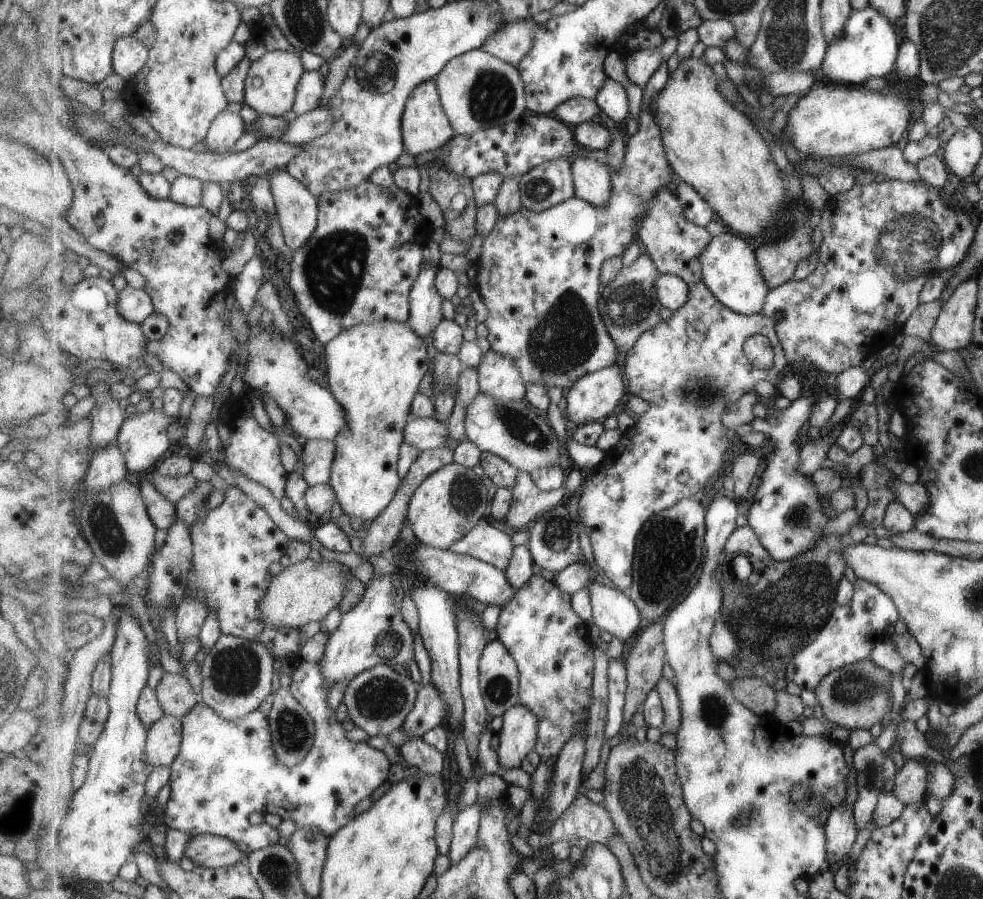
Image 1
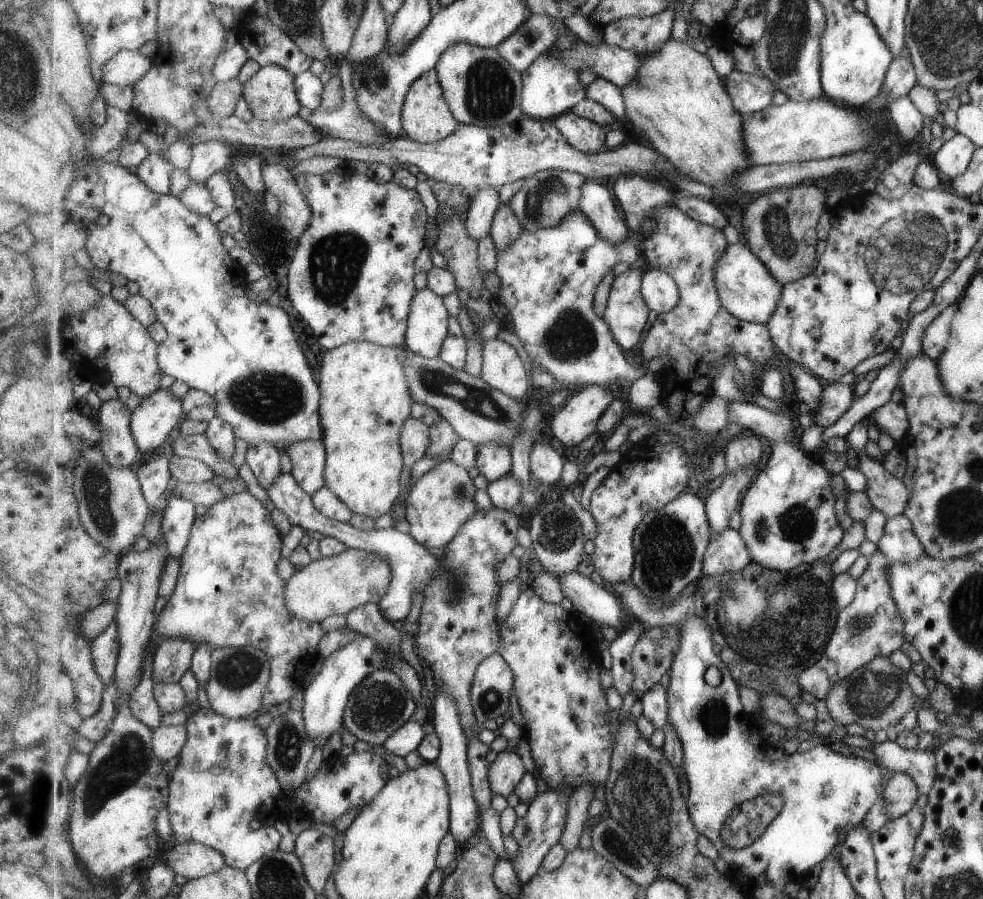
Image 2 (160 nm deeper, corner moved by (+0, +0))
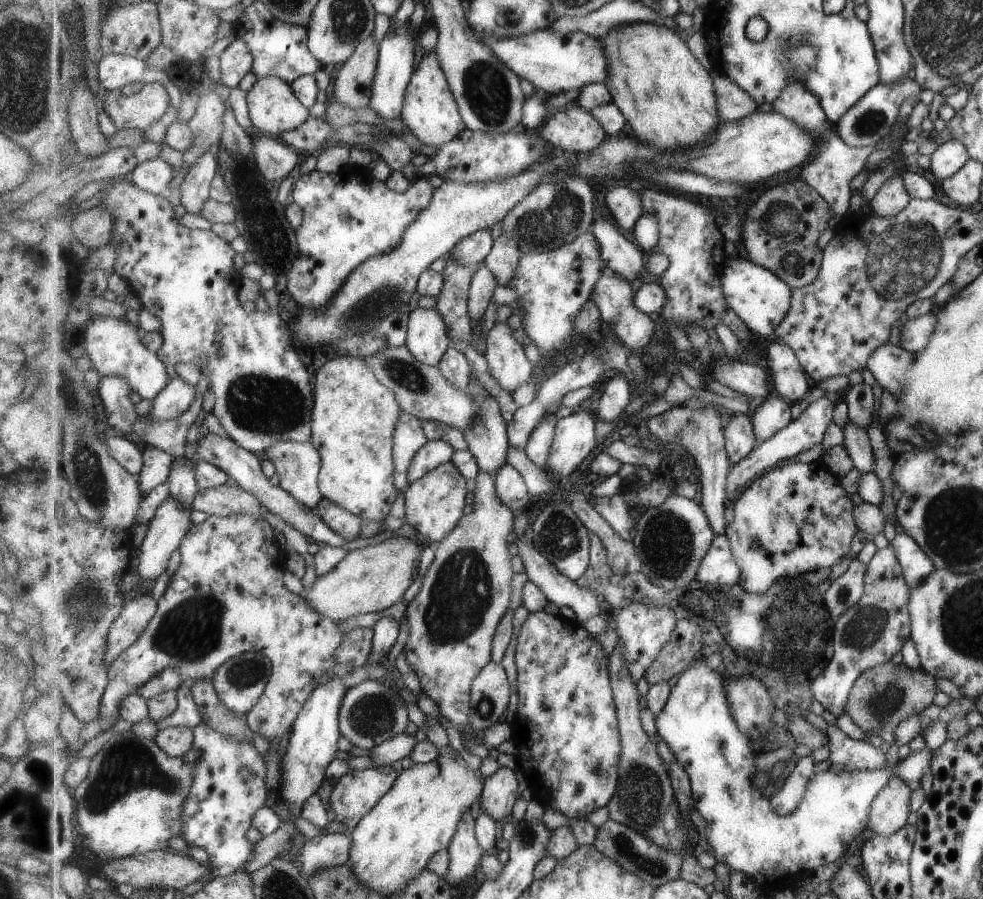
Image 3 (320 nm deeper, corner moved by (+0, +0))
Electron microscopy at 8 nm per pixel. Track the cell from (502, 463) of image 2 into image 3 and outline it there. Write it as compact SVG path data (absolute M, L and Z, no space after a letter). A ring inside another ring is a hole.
M472 378L469 388L471 388L469 394L473 396L475 406L479 410L479 416L477 416L477 422L473 424L473 428L467 428L467 432L464 434L469 442L471 453L477 458L480 472L496 475L503 466L508 464L507 456L509 456L509 448L511 448L508 426L501 414L499 402L485 390L485 386L479 380Z

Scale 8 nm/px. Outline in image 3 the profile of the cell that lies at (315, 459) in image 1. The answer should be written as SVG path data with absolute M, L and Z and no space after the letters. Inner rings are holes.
M296 441L277 442L277 445L271 446L262 456L275 462L277 473L280 476L279 485L283 486L286 492L293 494L296 500L301 500L301 503L307 507L316 509L324 498L319 487L323 458L321 458L321 452L317 446Z

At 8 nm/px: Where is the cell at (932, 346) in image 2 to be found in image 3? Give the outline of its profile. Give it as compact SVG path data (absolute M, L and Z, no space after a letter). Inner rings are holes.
M929 312L915 319L908 319L900 329L898 346L907 352L917 353L927 342L933 332L937 316Z

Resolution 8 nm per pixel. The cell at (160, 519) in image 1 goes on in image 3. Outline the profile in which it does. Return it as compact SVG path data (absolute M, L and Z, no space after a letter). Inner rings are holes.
M155 446L147 448L143 454L143 470L138 476L140 490L146 496L151 490L155 490L159 484L169 479L176 459Z

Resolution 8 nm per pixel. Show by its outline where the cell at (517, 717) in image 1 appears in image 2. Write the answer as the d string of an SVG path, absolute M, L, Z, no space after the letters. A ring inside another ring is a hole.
M509 741L507 749L500 752L490 764L489 780L492 792L505 798L516 792L517 785L528 773L523 758L515 752L516 742Z

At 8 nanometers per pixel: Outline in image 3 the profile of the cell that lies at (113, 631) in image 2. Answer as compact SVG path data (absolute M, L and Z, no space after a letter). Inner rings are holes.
M151 594L143 598L133 598L127 603L116 622L109 628L107 648L105 648L105 666L111 668L113 662L128 650L145 631L151 618L157 614L159 601Z

